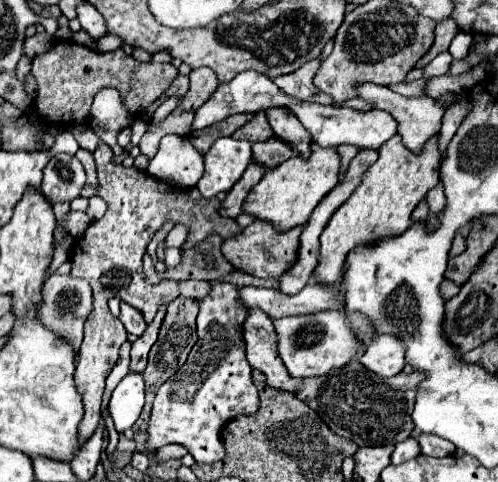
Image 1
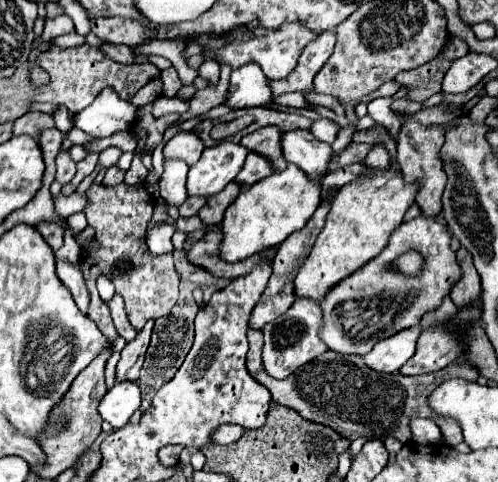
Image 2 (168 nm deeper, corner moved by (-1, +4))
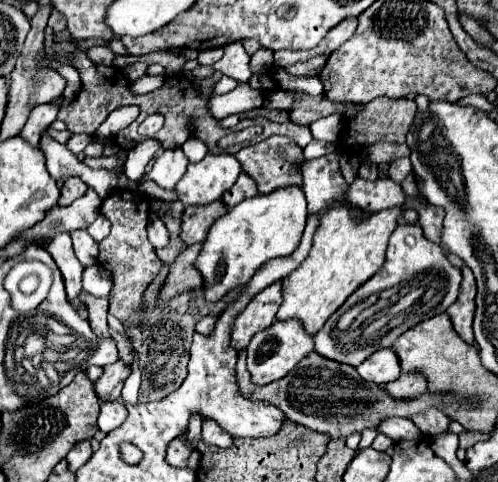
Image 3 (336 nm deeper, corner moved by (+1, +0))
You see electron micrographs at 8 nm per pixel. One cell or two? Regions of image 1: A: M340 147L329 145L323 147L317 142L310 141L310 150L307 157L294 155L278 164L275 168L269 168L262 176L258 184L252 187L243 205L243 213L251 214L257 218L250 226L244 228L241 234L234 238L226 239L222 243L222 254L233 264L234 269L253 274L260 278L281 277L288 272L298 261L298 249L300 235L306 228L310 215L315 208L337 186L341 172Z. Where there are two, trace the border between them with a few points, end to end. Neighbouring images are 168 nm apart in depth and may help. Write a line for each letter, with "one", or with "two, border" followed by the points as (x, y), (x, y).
A: two, border (257, 219), (271, 221), (280, 230), (300, 223), (306, 223)

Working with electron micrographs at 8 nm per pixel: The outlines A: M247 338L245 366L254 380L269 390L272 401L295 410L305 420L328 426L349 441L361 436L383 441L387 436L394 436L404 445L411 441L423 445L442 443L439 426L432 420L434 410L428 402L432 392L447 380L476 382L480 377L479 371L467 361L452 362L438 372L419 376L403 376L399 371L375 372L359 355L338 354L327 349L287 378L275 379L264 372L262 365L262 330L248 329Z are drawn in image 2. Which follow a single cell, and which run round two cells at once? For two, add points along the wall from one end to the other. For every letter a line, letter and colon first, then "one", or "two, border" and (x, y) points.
A: two, border (431, 418), (415, 417), (409, 423), (412, 440)

